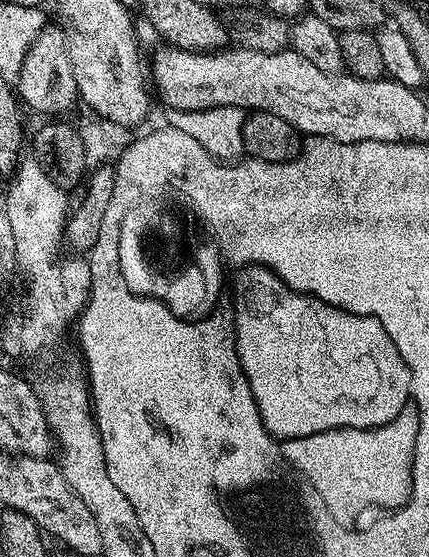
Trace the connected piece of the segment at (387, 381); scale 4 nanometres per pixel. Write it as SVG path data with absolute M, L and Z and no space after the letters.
M257 265L250 268L249 287L245 287L237 295L235 311L254 311L253 314L253 380L251 393L255 397L257 417L262 428L265 427L278 441L286 439L298 439L299 437L311 437L315 433L334 431L340 427L354 427L364 431L372 431L378 427L388 427L394 421L402 418L405 406L411 403L411 380L409 378L409 366L401 360L401 352L393 344L393 336L387 333L385 326L377 319L364 317L359 313L350 313L340 309L321 309L325 311L305 311L315 303L314 296L303 295L296 289L290 289L286 280L280 279L272 271L266 271L264 266Z

